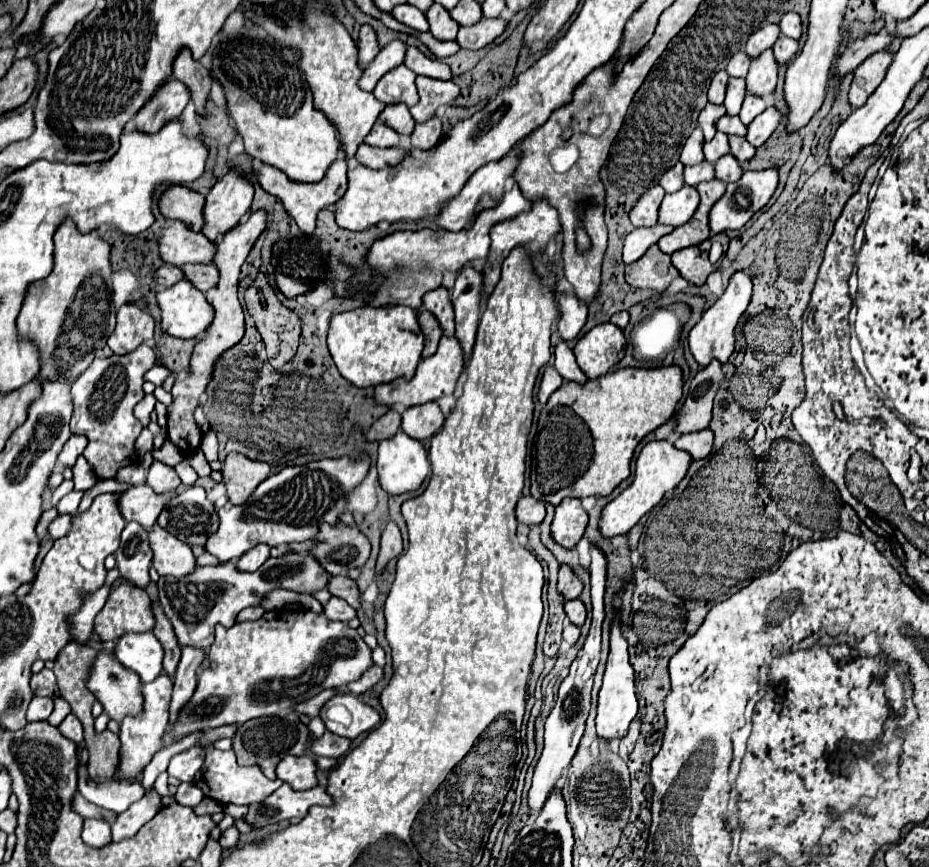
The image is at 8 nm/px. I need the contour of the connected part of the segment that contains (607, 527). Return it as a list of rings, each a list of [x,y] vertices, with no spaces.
[[[653,440],[643,446],[639,458],[637,458],[637,468],[635,468],[635,478],[629,488],[625,488],[617,498],[613,498],[601,516],[601,532],[603,536],[617,536],[617,534],[627,534],[643,514],[647,514],[653,506],[661,502],[661,498],[673,490],[687,474],[693,458],[685,450],[677,450],[669,440]]]

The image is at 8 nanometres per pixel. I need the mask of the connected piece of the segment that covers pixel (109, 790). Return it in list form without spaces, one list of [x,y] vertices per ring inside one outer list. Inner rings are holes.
[[[78,765],[78,791],[89,802],[113,810],[117,814],[125,812],[133,802],[141,800],[145,790],[141,782],[117,782],[117,780],[107,780],[97,784],[89,778],[86,766]],[[90,779],[90,780],[89,780]]]

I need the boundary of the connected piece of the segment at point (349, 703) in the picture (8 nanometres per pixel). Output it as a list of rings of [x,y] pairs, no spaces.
[[[341,694],[341,696],[331,698],[331,700],[325,704],[323,712],[325,712],[329,706],[333,706],[333,704],[343,704],[343,706],[347,706],[347,710],[349,710],[351,716],[353,716],[351,726],[341,726],[341,724],[335,724],[335,722],[331,722],[331,720],[325,718],[325,726],[327,726],[327,730],[331,730],[333,734],[339,734],[339,736],[345,736],[345,738],[351,738],[351,740],[353,740],[353,738],[357,738],[359,734],[369,732],[369,730],[373,730],[375,726],[381,724],[379,712],[377,712],[375,708],[371,708],[369,704],[361,702],[359,698],[355,698],[353,694]]]

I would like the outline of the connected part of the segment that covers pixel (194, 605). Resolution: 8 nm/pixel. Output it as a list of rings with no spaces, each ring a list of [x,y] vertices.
[[[287,552],[277,558],[269,558],[261,570],[241,572],[235,562],[227,562],[221,566],[197,566],[197,570],[183,578],[159,578],[159,602],[165,610],[165,616],[171,620],[173,630],[181,646],[197,646],[209,648],[213,642],[215,624],[223,624],[225,628],[233,626],[237,614],[249,606],[261,606],[265,594],[271,590],[283,588],[299,594],[315,594],[329,584],[331,574],[319,564],[313,554],[297,554]]]

